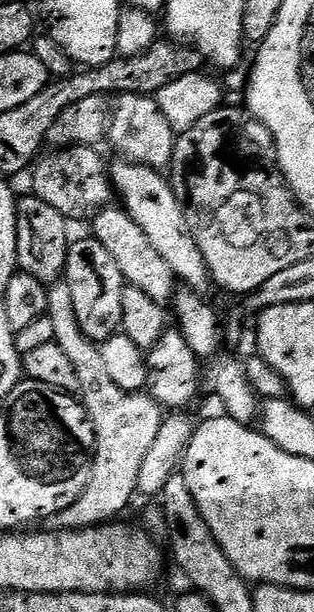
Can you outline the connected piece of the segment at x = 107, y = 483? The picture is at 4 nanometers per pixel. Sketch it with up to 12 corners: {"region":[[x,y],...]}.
{"region":[[49,285],[54,343],[94,427],[88,486],[52,517],[81,532],[119,519],[164,419],[120,390],[82,334],[72,290]]}

